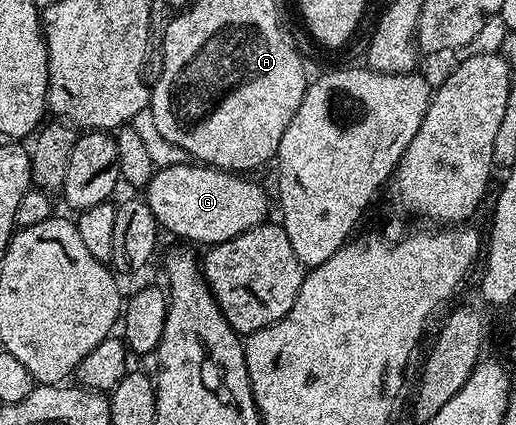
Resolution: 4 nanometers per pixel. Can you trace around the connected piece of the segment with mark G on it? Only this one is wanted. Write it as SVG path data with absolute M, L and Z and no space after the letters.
M184 162L156 170L147 183L145 199L164 233L172 232L183 240L192 240L195 244L203 244L202 246L214 246L229 238L237 238L237 234L255 228L268 219L266 190L257 181L247 179L251 178L198 162Z

